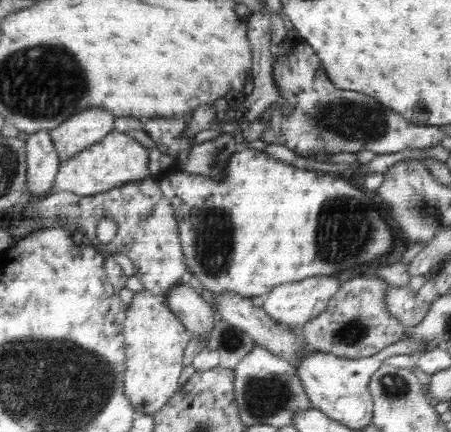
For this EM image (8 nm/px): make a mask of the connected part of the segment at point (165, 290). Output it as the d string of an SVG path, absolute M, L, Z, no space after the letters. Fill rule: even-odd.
M154 177L142 181L126 182L120 187L96 195L81 196L70 191L54 191L41 197L35 205L37 227L61 227L73 223L84 235L84 245L94 246L100 252L124 254L134 264L134 276L142 282L145 290L154 295L166 297L186 281L189 275L183 259L174 208L164 197L159 182ZM102 219L110 219L118 225L117 233L111 243L103 245L95 235L96 225Z

